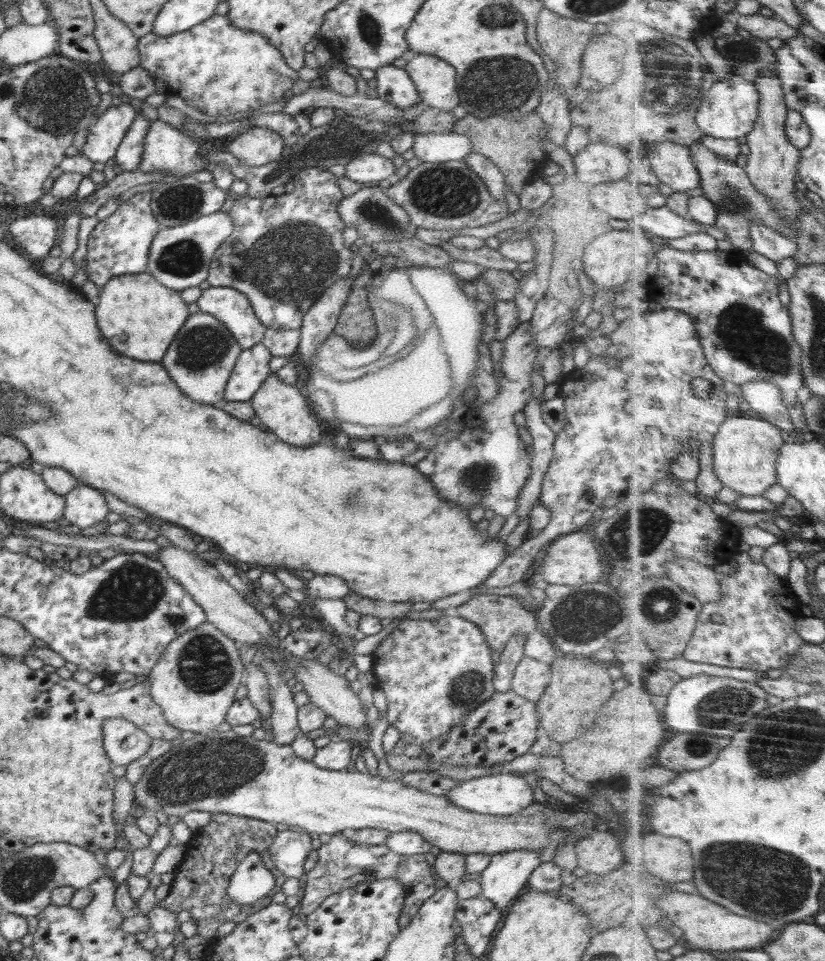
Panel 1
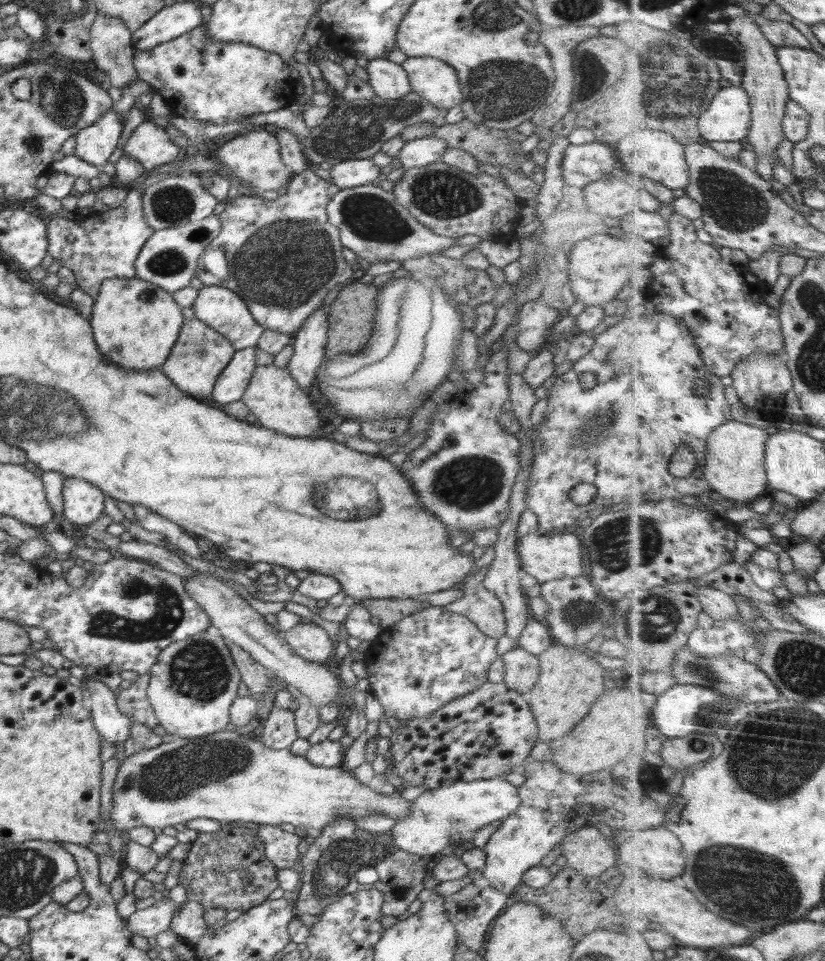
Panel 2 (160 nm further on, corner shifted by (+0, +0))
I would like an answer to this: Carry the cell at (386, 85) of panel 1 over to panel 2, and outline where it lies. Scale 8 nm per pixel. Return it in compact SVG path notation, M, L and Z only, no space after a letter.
M385 58L369 60L366 66L374 93L384 100L398 100L412 92L410 78L401 64Z

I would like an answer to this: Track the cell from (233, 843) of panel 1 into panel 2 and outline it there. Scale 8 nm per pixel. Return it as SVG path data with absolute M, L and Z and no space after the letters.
M223 823L224 829L212 833L199 833L198 839L191 842L187 857L183 860L179 874L179 884L184 886L187 899L200 903L204 910L220 908L230 910L250 910L268 899L268 895L279 886L275 866L266 858L264 843L259 839L255 829L232 823Z

